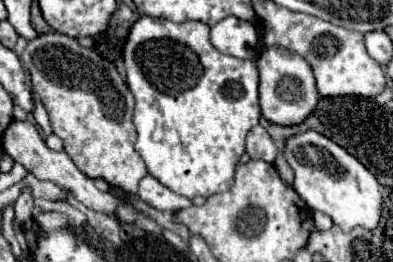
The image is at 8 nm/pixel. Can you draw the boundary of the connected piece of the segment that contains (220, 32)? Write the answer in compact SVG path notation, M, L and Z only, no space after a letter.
M233 16L223 18L211 28L211 44L227 54L241 60L251 60L261 50L259 30L245 20L237 20Z

